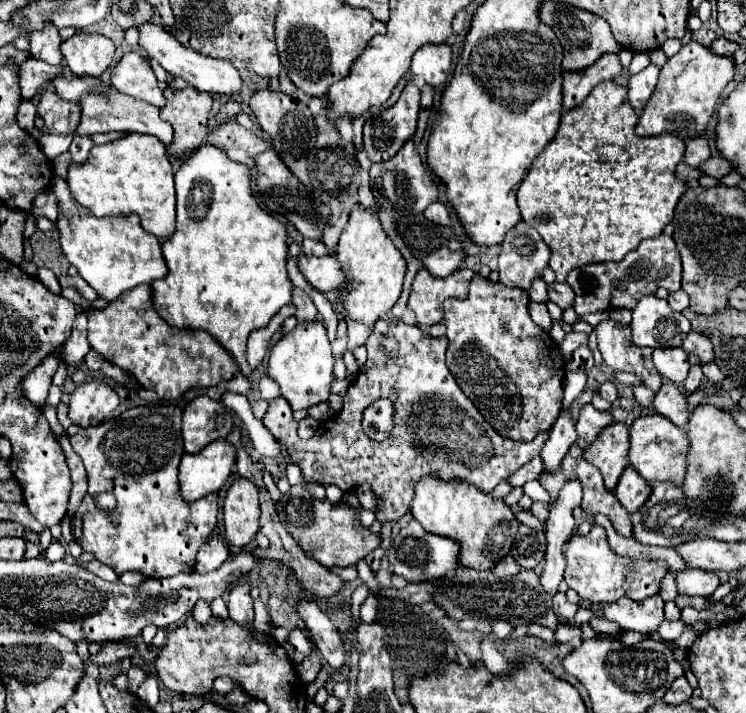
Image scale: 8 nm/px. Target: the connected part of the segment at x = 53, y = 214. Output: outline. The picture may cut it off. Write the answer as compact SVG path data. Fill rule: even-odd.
M47 190L47 194L41 194L35 200L35 208L29 210L33 216L45 216L49 220L57 220L57 198L51 190Z

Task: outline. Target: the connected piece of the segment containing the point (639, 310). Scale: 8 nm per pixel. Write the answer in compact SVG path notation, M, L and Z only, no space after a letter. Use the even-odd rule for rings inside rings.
M653 294L643 296L633 308L633 342L649 348L675 348L691 332L689 320Z

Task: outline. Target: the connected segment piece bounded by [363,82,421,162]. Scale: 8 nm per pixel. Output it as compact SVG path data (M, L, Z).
M409 82L403 92L401 92L401 98L397 100L395 106L383 110L383 114L377 114L373 118L369 118L363 126L363 148L369 156L371 162L387 162L389 158L393 158L399 148L413 138L415 130L417 130L417 118L419 118L419 88Z

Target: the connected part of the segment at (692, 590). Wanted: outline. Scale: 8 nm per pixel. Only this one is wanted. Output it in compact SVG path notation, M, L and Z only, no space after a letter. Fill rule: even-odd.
M699 568L683 570L675 576L675 580L677 580L679 594L705 596L705 598L709 598L721 584L721 580L715 572L707 572L707 570L699 570Z

